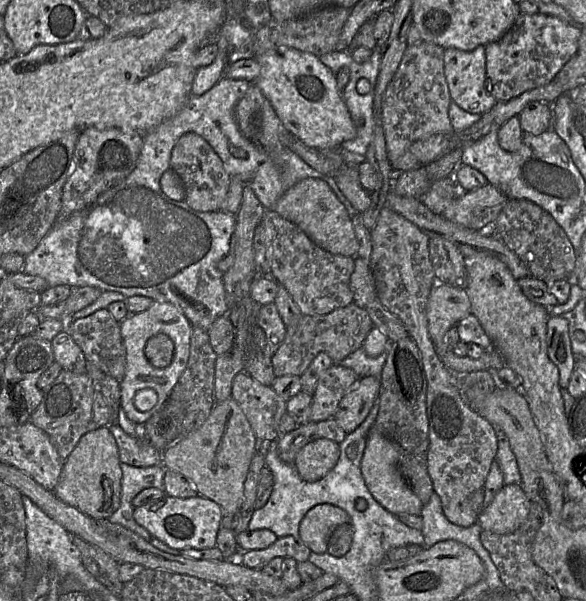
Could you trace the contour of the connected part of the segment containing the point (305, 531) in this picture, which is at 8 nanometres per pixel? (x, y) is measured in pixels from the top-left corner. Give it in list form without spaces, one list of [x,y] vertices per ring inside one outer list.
[[[332,504],[312,507],[299,526],[299,538],[316,554],[324,554],[333,531],[340,525],[350,523],[350,516]]]

